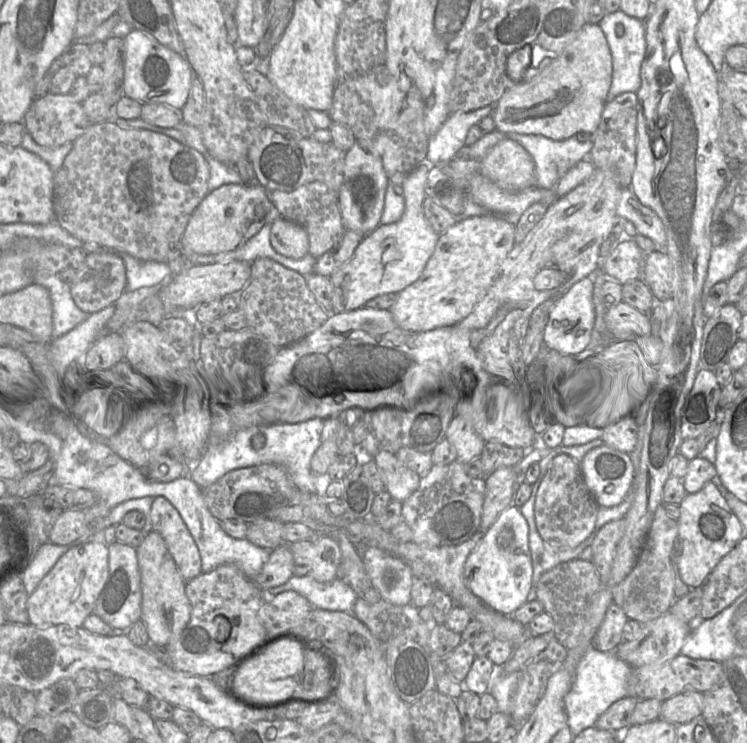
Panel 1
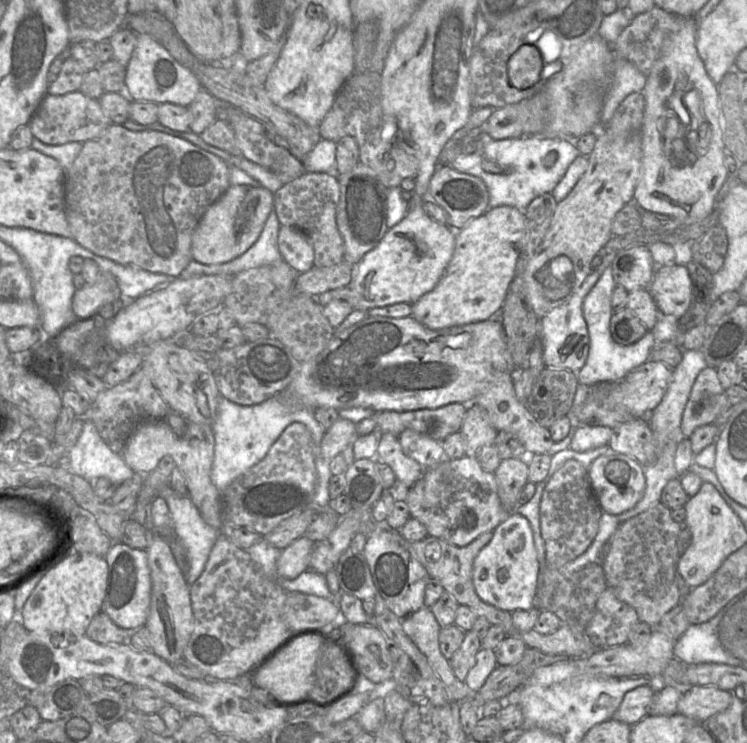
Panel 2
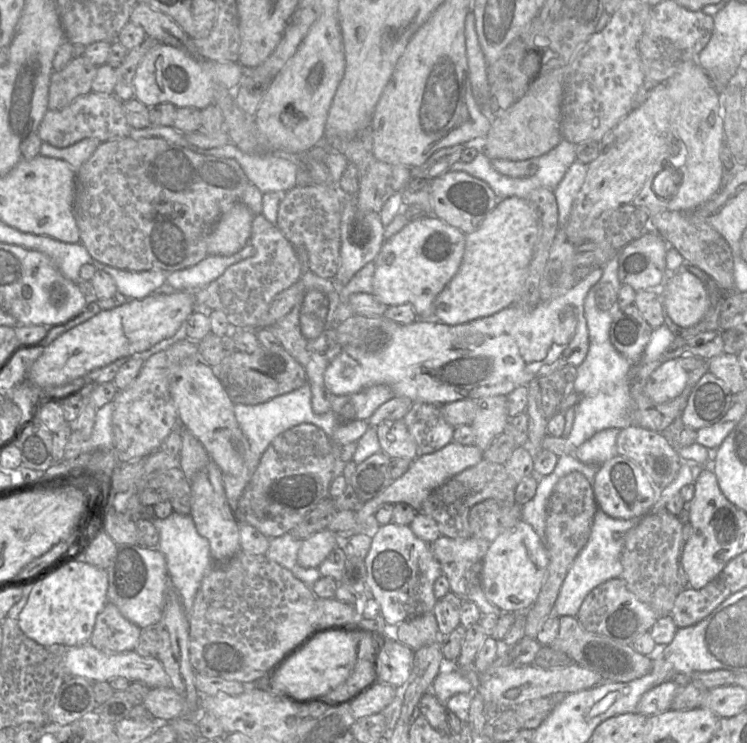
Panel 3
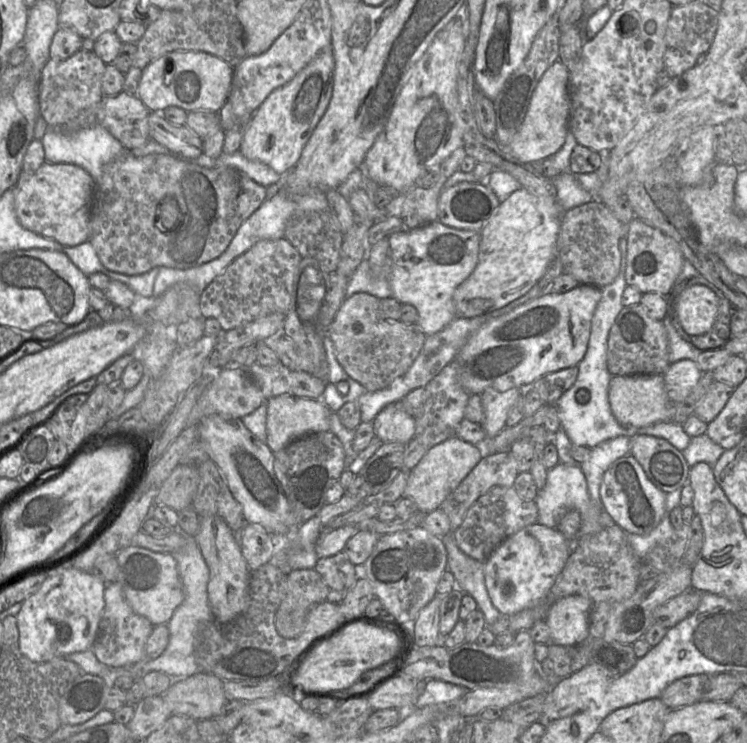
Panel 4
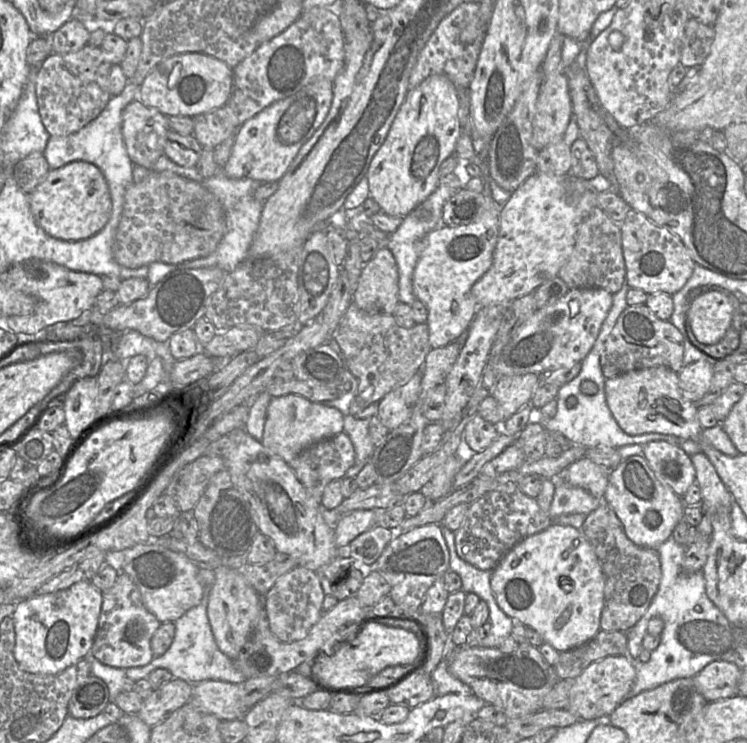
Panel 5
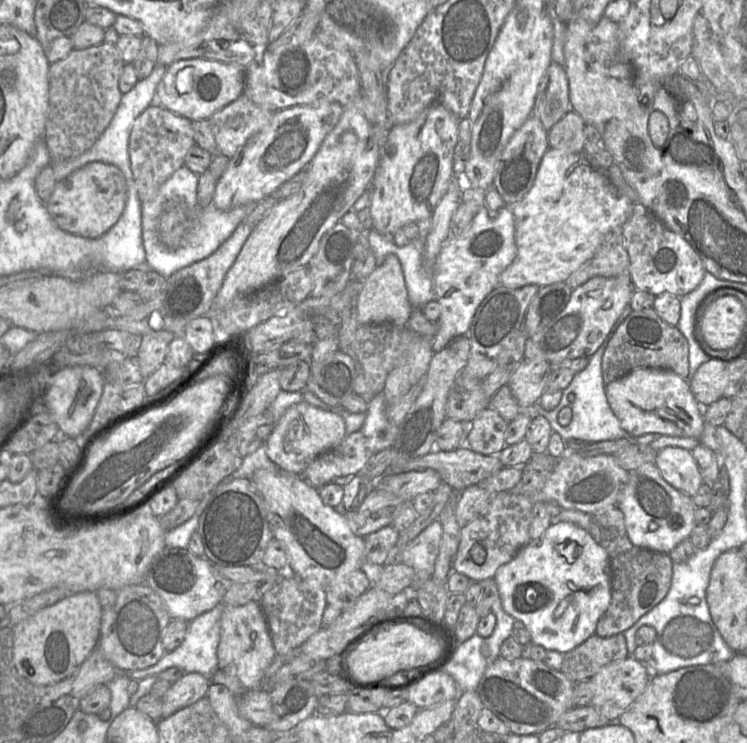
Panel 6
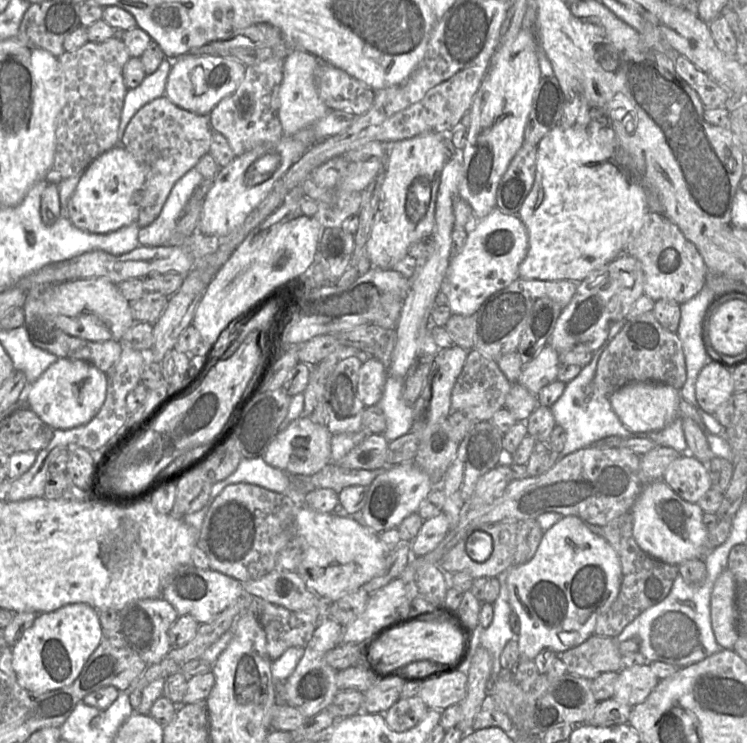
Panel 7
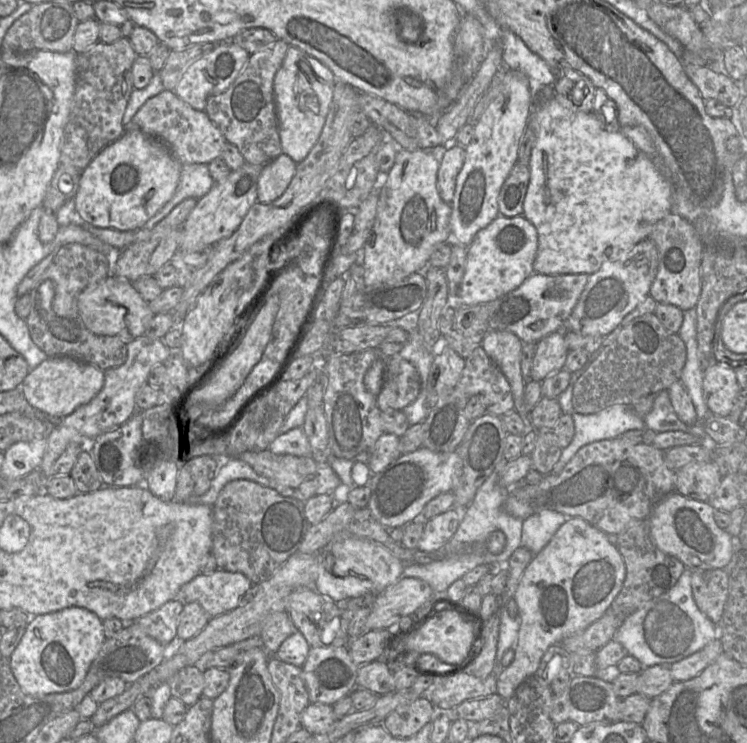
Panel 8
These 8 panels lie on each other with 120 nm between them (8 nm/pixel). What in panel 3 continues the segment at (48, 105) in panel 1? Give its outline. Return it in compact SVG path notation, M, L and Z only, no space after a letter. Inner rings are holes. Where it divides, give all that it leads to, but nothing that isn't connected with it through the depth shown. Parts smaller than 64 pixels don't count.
M90 92L75 99L60 110L50 110L39 124L37 134L43 142L57 147L69 147L85 138L95 138L101 143L130 136L132 127L128 124L123 102L114 94Z

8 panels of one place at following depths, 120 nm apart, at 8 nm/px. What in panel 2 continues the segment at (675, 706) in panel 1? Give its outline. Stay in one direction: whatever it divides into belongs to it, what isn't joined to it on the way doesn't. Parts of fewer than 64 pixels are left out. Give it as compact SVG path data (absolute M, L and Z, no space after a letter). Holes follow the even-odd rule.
M689 686L682 691L677 712L705 725L708 718L726 710L731 701L730 691L714 686Z

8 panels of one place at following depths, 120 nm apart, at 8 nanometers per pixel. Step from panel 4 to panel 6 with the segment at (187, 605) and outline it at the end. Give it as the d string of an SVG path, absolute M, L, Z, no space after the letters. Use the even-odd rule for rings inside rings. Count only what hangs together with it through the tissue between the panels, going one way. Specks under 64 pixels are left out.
M220 602L213 609L202 613L189 622L188 629L182 644L171 652L166 652L164 656L153 666L130 672L128 674L131 680L140 681L149 676L158 675L170 667L178 667L185 670L186 673L200 673L209 679L215 673L218 666L217 648L221 638L221 615L224 607Z

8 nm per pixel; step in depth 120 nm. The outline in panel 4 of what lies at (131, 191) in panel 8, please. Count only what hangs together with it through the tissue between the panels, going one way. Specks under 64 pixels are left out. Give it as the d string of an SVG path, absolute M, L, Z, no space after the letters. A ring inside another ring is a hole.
M45 162L33 174L21 172L12 189L16 215L23 228L65 246L89 241L90 213L96 183L82 167Z

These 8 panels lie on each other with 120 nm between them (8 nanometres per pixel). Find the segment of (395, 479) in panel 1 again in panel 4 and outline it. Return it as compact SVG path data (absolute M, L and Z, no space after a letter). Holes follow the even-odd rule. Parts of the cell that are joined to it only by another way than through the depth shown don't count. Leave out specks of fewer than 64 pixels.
M400 401L384 407L374 418L375 434L383 443L408 444L415 435L415 419L401 406Z

